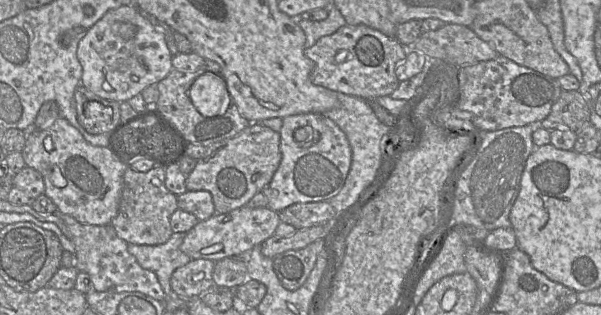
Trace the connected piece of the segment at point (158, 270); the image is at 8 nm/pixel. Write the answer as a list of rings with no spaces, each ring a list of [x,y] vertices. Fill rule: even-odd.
[[[173,232],[165,243],[158,245],[127,244],[129,253],[136,258],[139,265],[156,274],[166,297],[177,295],[171,288],[173,272],[191,260],[180,249],[185,235],[184,232]]]

